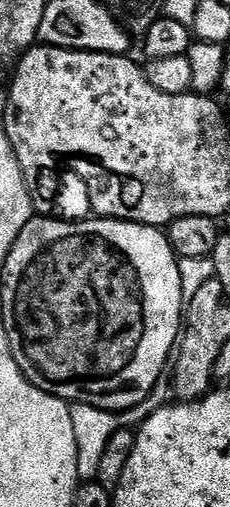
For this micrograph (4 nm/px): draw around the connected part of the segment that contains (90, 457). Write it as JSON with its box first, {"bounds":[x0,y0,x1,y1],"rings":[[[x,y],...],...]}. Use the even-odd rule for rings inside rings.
{"bounds":[71,347,181,482],"rings":[[[175,347],[169,350],[168,364],[161,372],[161,376],[154,384],[154,390],[135,408],[127,409],[124,412],[105,411],[104,408],[94,407],[92,404],[74,403],[71,407],[71,417],[73,418],[73,434],[76,435],[77,456],[78,456],[78,476],[80,481],[91,482],[99,475],[99,468],[101,464],[101,457],[105,452],[109,439],[119,429],[135,428],[142,425],[144,421],[150,419],[151,415],[162,408],[170,401],[173,392],[173,379],[175,375],[175,367],[177,366],[177,359],[181,358],[181,350]]]}

